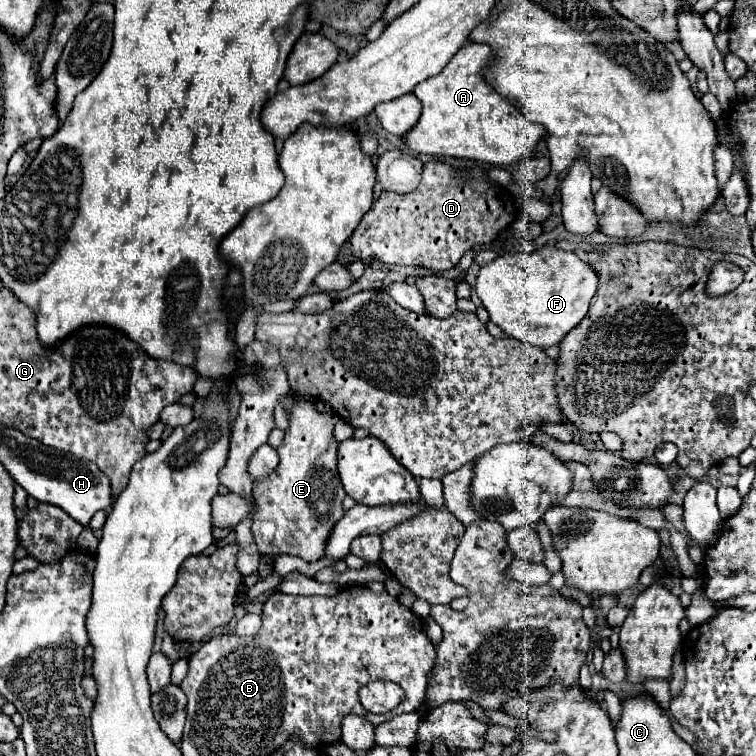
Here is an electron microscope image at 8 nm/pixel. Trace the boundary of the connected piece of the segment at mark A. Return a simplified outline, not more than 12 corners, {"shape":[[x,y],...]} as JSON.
{"shape":[[467,42],[413,90],[417,154],[517,164],[545,130],[485,84]]}

